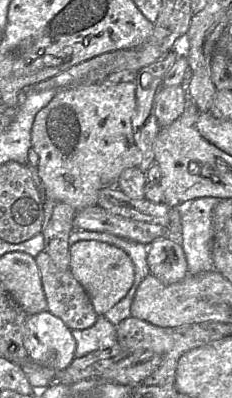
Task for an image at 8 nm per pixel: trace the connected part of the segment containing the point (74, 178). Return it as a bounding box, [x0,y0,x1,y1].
[31,82,142,211]

